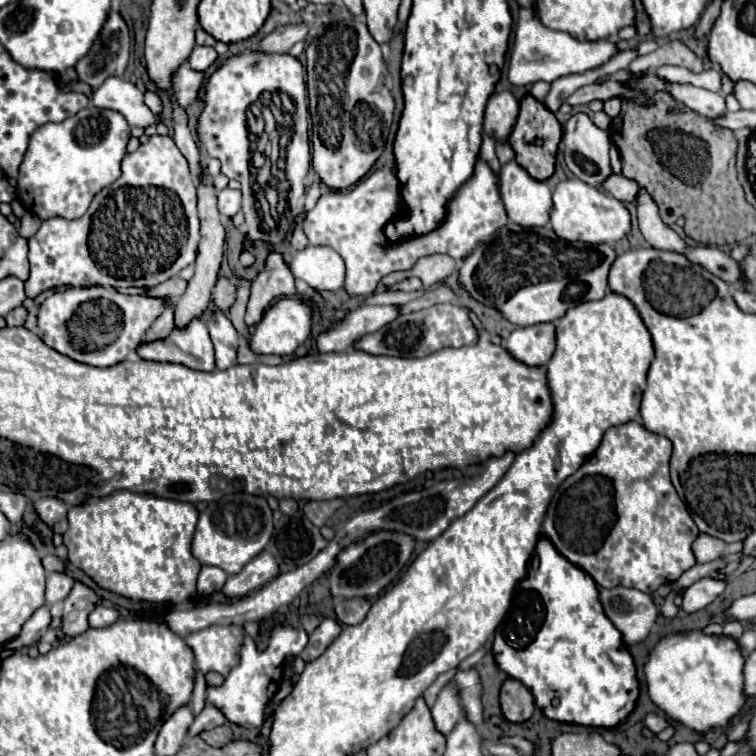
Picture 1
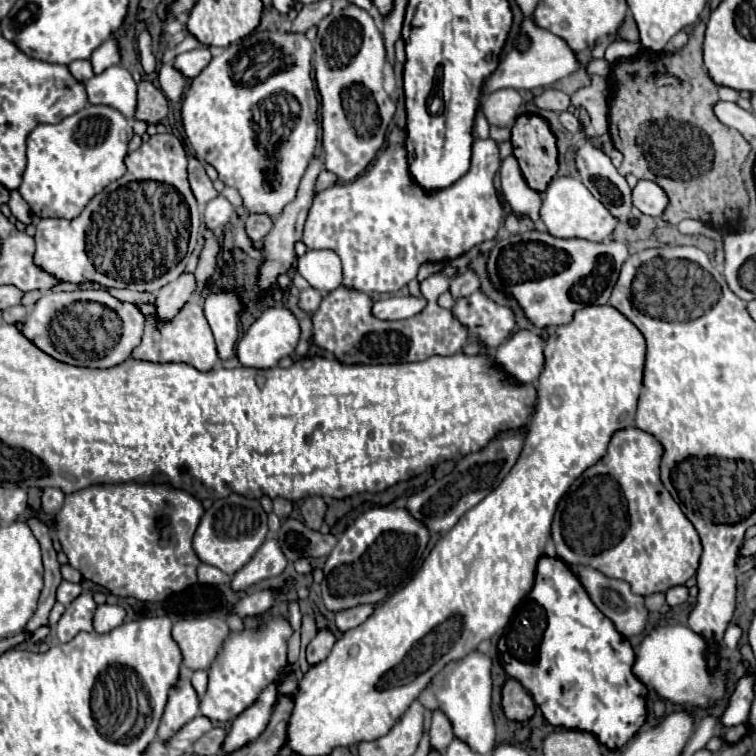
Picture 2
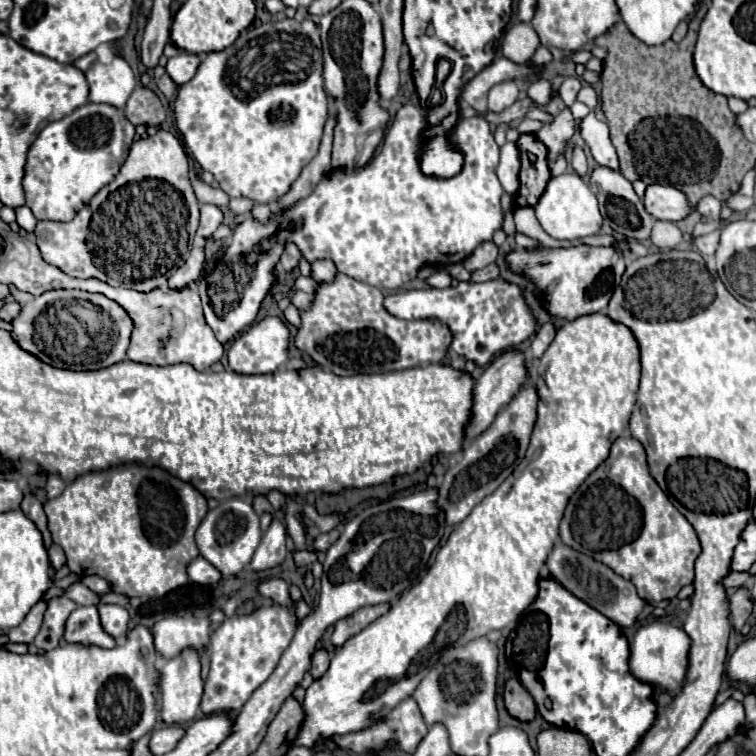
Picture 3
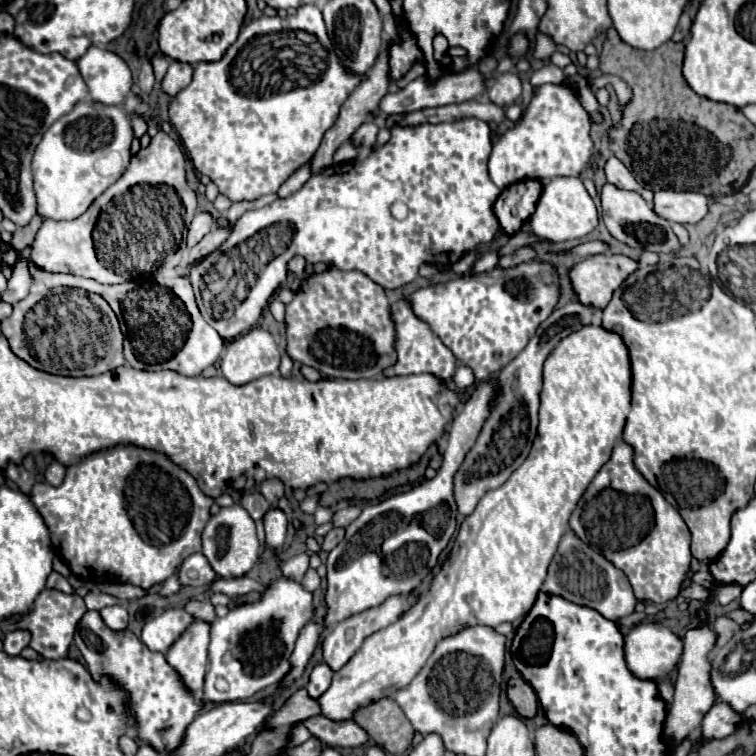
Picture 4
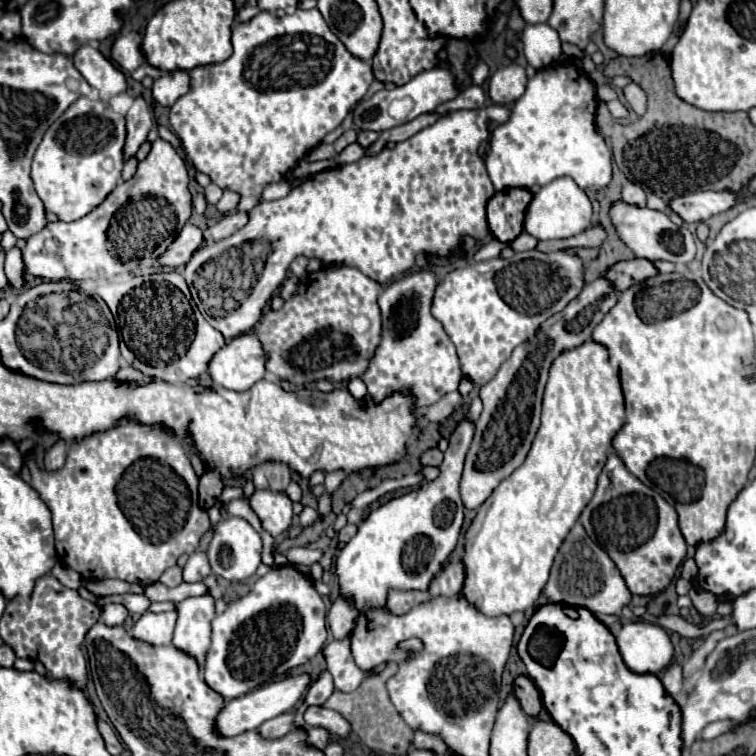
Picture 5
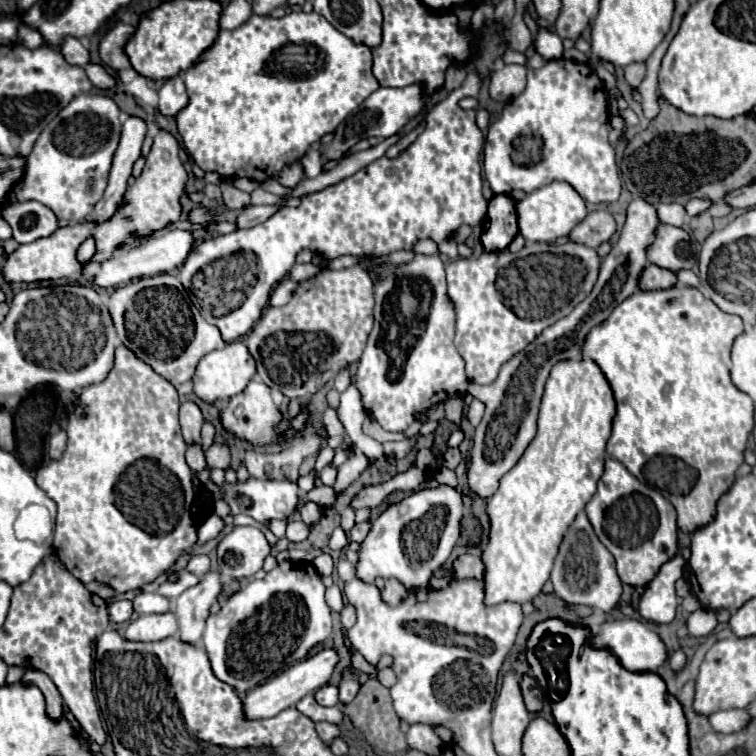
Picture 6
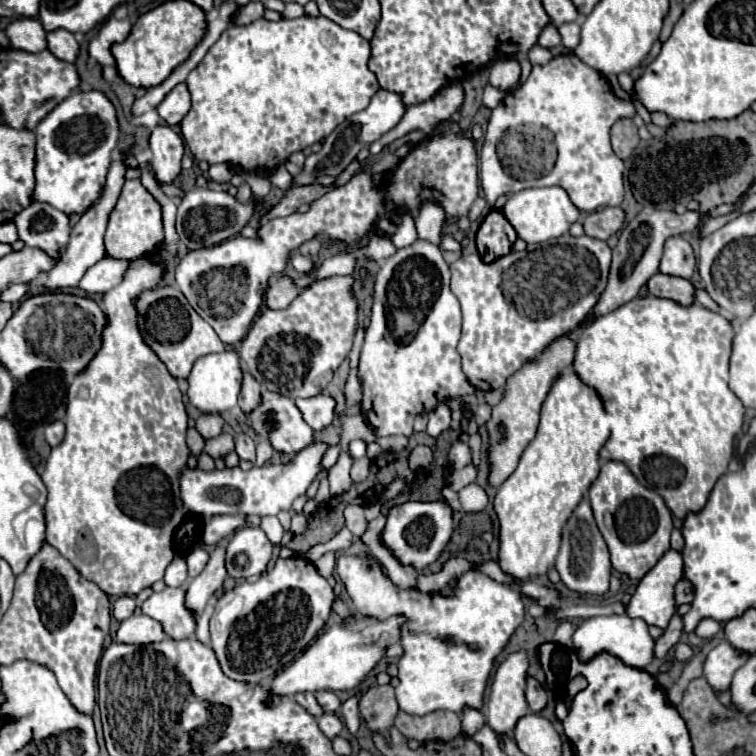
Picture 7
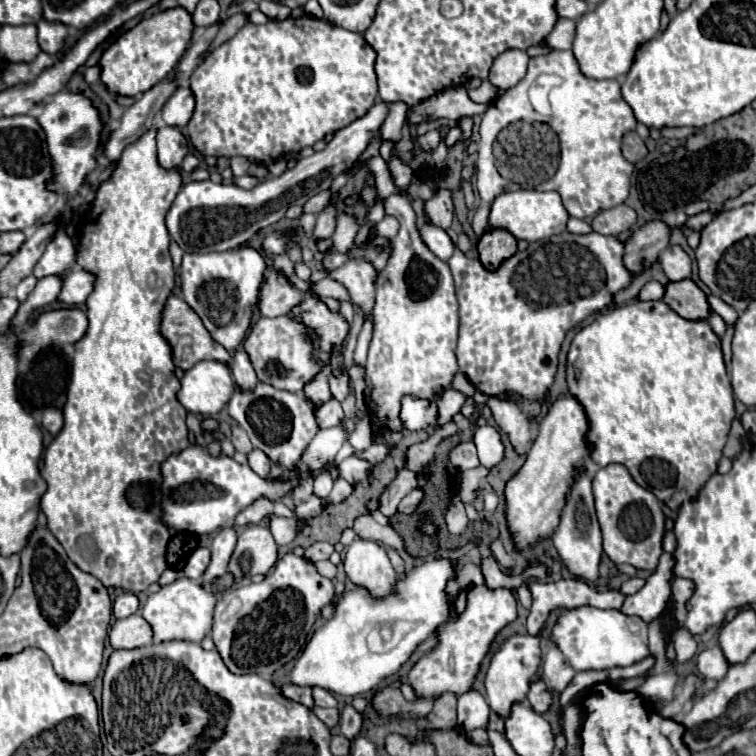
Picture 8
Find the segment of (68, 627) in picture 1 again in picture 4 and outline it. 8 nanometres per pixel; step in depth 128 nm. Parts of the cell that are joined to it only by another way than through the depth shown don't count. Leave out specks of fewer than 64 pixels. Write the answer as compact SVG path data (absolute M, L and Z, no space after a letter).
M88 610L84 618L80 618L74 644L96 680L100 680L102 674L108 674L130 694L130 708L138 720L138 738L154 746L160 754L176 750L184 738L186 726L198 716L202 704L196 702L194 694L184 688L180 676L166 662L166 656L148 650L148 646L144 646L144 642L130 630L110 630L96 610Z

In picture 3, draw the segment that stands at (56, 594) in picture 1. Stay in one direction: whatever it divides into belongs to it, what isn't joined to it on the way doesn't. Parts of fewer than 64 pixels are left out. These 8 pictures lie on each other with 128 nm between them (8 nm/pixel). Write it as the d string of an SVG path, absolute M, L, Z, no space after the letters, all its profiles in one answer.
M76 582L70 584L64 592L64 598L70 598L72 602L80 604L80 606L90 606L90 604L98 604L98 594L94 594L90 588L86 588L84 584Z

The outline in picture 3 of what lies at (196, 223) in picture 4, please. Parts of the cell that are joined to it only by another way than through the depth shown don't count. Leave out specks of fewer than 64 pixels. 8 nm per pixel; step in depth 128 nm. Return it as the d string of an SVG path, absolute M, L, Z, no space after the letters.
M202 204L200 206L200 226L196 232L196 238L208 238L224 220L224 214L218 206Z

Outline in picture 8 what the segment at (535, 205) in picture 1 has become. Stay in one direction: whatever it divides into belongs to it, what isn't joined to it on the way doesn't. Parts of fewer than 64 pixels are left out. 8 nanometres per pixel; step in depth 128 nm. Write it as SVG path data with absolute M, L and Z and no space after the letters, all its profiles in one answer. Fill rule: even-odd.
M552 50L546 56L536 56L528 64L528 74L502 98L492 102L484 112L480 124L478 160L476 160L476 188L484 202L492 202L506 190L530 188L530 190L556 190L570 216L592 218L600 210L620 206L628 198L630 174L634 166L624 160L620 152L620 140L626 130L636 128L636 118L632 108L624 98L620 98L620 84L616 80L594 80L580 74L572 50ZM540 74L556 74L566 82L566 108L560 108L560 116L540 116L528 102L528 86Z

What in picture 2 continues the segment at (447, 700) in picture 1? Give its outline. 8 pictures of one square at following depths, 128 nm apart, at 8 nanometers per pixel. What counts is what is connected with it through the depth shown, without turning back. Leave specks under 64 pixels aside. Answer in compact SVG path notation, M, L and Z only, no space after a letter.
M436 710L432 714L432 728L430 728L430 744L434 750L444 752L448 748L448 744L452 742L454 734L452 734L452 724L448 722L446 714L440 714L440 710Z

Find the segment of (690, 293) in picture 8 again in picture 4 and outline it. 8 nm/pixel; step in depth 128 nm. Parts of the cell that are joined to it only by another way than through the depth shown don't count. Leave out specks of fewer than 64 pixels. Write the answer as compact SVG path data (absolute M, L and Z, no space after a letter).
M594 254L576 262L568 276L574 298L594 310L604 310L612 292L638 268L636 260L618 254Z

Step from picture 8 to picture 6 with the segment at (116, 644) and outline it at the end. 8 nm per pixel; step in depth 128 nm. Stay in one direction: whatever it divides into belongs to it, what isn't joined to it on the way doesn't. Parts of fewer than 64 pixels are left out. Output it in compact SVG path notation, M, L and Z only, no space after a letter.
M172 612L168 614L148 614L148 616L138 616L136 620L130 622L126 628L124 636L128 640L138 640L138 642L154 642L154 640L164 640L168 636L176 636L178 632L178 622Z

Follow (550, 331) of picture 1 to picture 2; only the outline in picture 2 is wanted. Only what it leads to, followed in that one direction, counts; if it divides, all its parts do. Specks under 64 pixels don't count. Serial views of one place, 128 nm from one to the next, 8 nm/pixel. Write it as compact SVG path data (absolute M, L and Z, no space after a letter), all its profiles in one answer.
M518 330L498 346L496 362L504 364L504 370L512 374L518 382L532 384L538 380L538 374L544 368L544 338L532 330Z

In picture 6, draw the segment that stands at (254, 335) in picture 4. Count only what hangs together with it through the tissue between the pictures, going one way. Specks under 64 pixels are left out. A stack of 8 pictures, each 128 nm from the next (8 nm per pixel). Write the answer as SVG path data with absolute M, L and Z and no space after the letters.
M230 342L222 350L212 350L200 360L196 374L192 378L194 392L208 404L212 404L214 400L226 402L230 396L240 394L254 374L256 374L256 360L252 358L252 354L248 354L248 346L244 342Z

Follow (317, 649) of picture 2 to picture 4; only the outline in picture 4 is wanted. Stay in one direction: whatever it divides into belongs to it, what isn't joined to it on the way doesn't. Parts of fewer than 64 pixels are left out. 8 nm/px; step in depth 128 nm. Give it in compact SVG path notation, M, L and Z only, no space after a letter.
M320 662L320 664L316 664L314 666L314 670L312 670L312 674L310 674L310 682L308 682L308 694L312 696L312 698L318 698L318 696L322 696L326 690L328 690L328 686L330 686L330 680L332 680L332 668L326 664L326 662Z

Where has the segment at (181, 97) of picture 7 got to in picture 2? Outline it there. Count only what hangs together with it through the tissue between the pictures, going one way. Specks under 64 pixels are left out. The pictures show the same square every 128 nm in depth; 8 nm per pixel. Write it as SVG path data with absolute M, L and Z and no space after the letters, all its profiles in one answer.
M196 48L190 52L184 52L180 56L176 56L174 66L186 76L186 78L196 78L212 60L212 54L208 48Z

